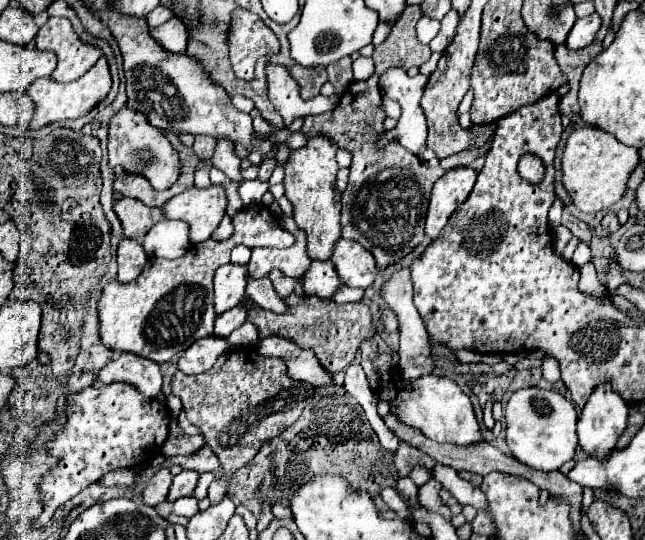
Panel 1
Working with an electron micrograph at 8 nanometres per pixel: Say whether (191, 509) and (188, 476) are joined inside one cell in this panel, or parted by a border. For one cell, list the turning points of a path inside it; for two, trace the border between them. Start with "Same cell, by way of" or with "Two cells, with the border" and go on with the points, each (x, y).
Two cells, with the border (173, 503), (175, 503), (179, 498), (184, 498), (185, 496), (193, 495)

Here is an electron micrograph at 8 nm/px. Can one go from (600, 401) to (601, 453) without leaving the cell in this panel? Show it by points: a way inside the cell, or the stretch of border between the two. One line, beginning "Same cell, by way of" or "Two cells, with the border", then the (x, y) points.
Same cell, by way of (605, 431)

